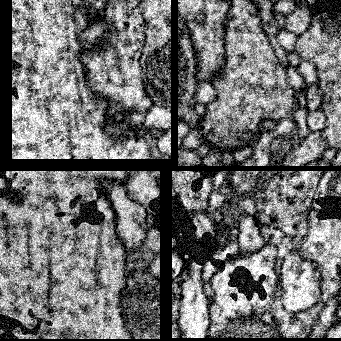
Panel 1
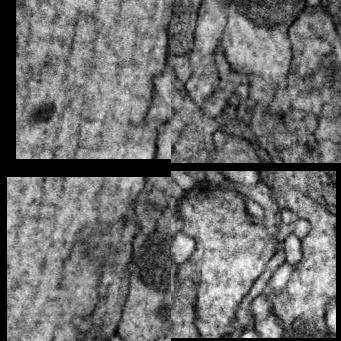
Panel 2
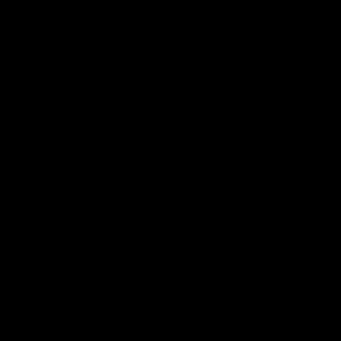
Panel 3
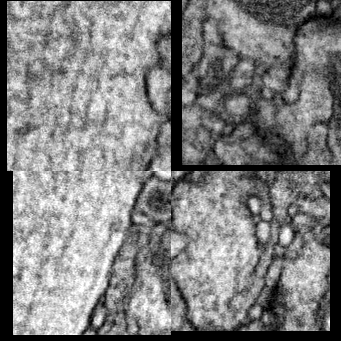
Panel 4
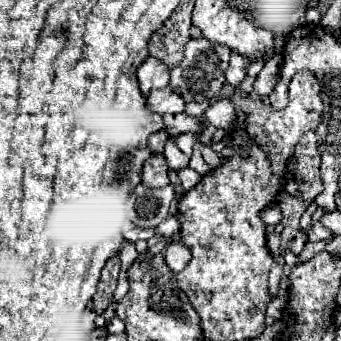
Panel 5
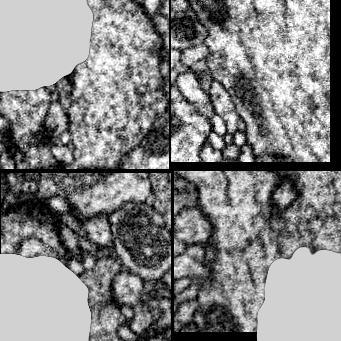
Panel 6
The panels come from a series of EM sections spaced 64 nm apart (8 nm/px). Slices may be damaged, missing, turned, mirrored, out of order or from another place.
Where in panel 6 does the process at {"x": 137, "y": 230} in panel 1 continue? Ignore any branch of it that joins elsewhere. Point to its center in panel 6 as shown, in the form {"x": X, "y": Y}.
{"x": 191, "y": 227}

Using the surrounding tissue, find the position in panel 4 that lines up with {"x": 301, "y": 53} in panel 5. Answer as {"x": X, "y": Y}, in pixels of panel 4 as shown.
{"x": 312, "y": 47}

